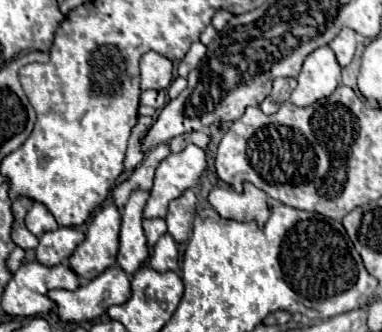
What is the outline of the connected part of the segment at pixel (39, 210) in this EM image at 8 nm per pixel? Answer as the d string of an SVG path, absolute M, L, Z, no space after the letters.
M33 203L33 207L27 211L25 215L25 225L33 235L41 235L47 231L55 231L59 225L53 219L53 215L49 213L49 209L43 203Z

